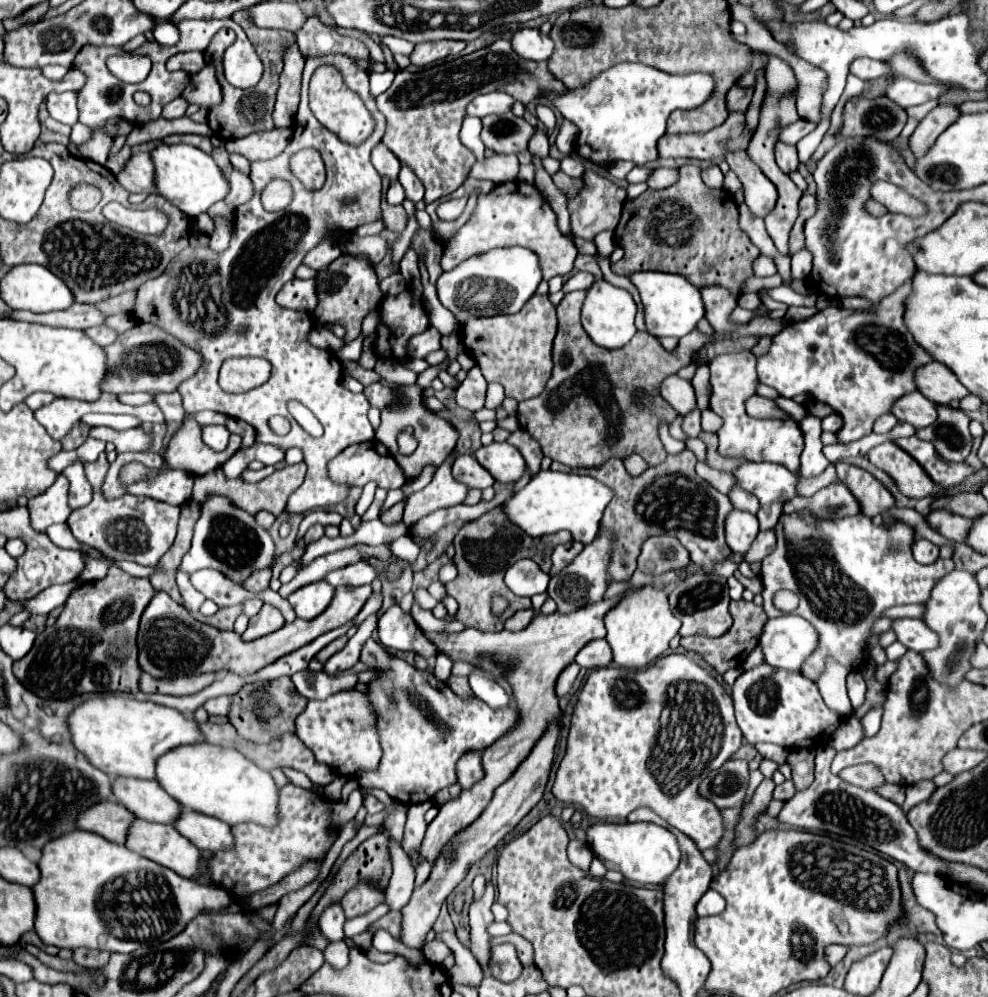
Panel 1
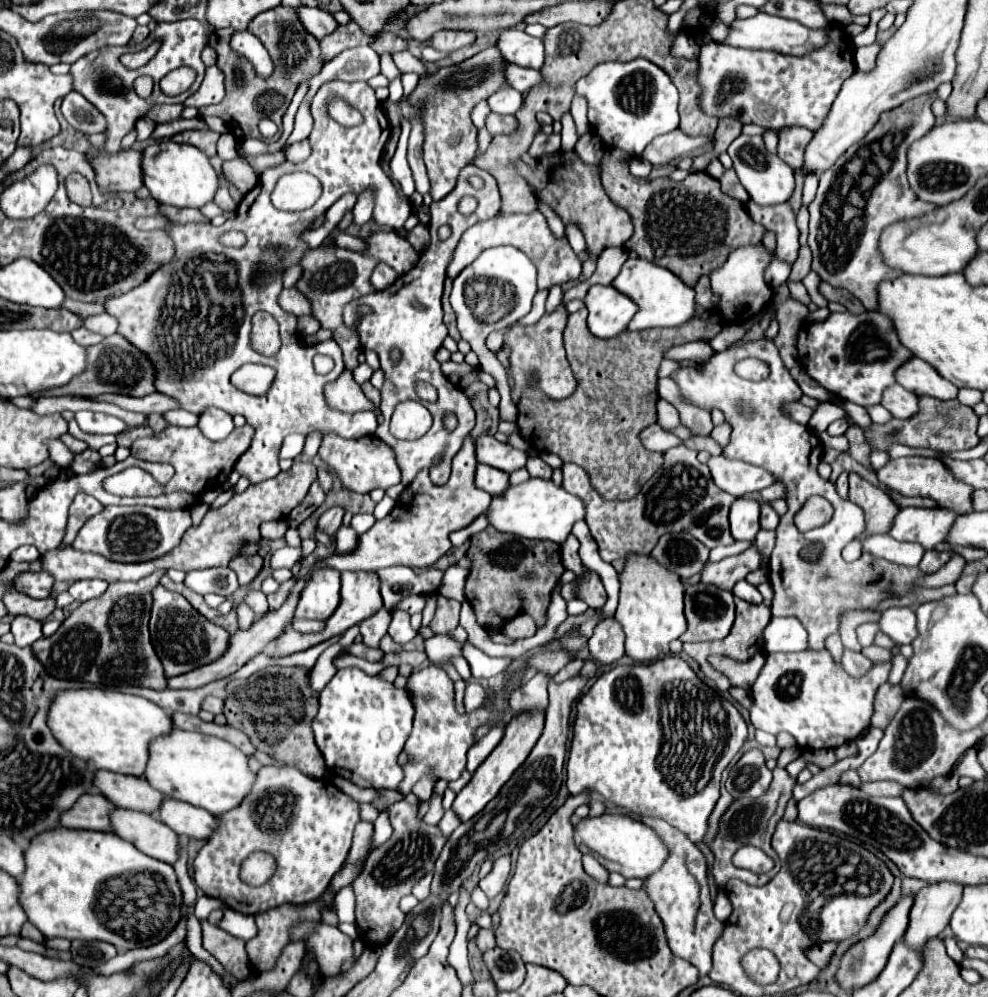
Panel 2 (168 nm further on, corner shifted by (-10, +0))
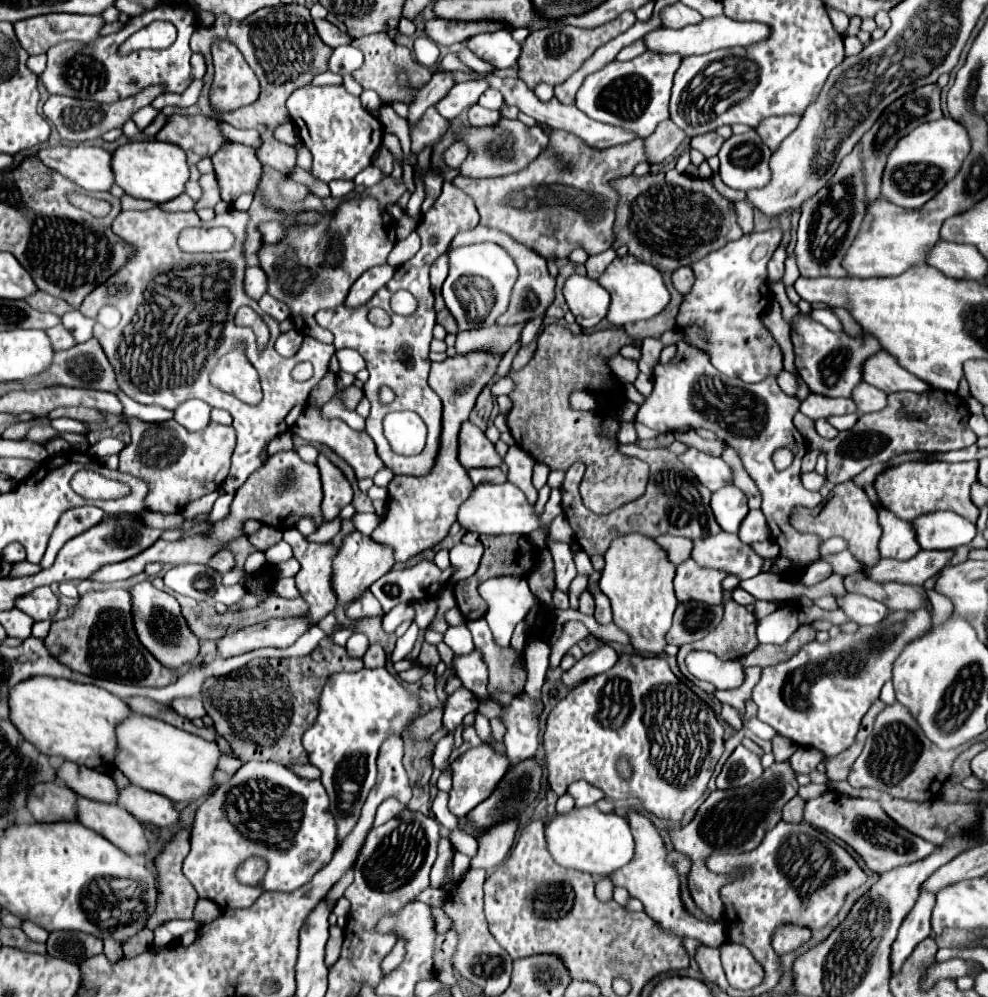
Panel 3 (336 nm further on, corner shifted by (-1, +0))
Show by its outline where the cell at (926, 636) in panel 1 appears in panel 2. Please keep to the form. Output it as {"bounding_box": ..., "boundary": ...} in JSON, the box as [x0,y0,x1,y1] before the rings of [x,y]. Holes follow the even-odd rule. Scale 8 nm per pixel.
{"bounding_box":[878,607,918,645],"boundary":[[[890,607],[882,611],[878,627],[882,633],[886,633],[896,645],[912,643],[918,635],[916,629],[916,615],[912,607]]]}

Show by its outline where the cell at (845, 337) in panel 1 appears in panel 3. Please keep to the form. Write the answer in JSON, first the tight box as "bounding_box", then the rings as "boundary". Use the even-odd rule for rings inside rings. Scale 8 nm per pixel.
{"bounding_box":[791,315,881,397],"boundary":[[[799,315],[793,325],[791,325],[791,337],[793,337],[793,345],[795,345],[795,367],[801,375],[801,379],[807,383],[807,387],[813,393],[819,395],[827,395],[827,397],[851,397],[853,389],[863,381],[863,365],[869,357],[873,357],[877,351],[881,351],[881,343],[877,341],[875,335],[871,333],[863,333],[861,337],[851,337],[845,331],[829,331],[827,327],[823,327],[821,323],[813,321],[809,315]]]}

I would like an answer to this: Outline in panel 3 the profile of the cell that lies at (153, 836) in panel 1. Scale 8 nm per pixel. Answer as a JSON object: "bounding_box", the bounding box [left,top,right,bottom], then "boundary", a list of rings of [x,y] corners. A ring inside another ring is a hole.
{"bounding_box":[77,797,149,855],"boundary":[[[81,797],[77,809],[79,823],[97,831],[125,853],[129,855],[149,853],[149,839],[145,835],[143,825],[117,803],[97,803]]]}

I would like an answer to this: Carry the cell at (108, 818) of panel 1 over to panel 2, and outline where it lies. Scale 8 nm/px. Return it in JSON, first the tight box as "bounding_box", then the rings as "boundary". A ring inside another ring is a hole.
{"bounding_box":[60,795,114,831],"boundary":[[[82,795],[70,811],[62,813],[60,825],[70,829],[94,829],[94,831],[110,831],[110,811],[114,805],[104,795]]]}

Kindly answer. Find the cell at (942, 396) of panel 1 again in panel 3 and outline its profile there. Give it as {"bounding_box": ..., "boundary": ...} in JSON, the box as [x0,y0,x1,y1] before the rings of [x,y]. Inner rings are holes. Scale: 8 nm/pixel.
{"bounding_box":[865,351,931,393],"boundary":[[[879,351],[865,363],[865,383],[879,387],[885,393],[895,391],[913,391],[913,393],[927,393],[931,387],[907,371],[893,355],[887,351]]]}

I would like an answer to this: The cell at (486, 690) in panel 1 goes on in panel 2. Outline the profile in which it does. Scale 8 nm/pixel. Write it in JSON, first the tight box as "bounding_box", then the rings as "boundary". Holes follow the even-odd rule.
{"bounding_box":[462,641,512,679],"boundary":[[[470,641],[462,643],[462,655],[468,661],[474,679],[488,679],[498,673],[504,673],[512,663],[510,657],[488,657],[478,647],[474,647]]]}

